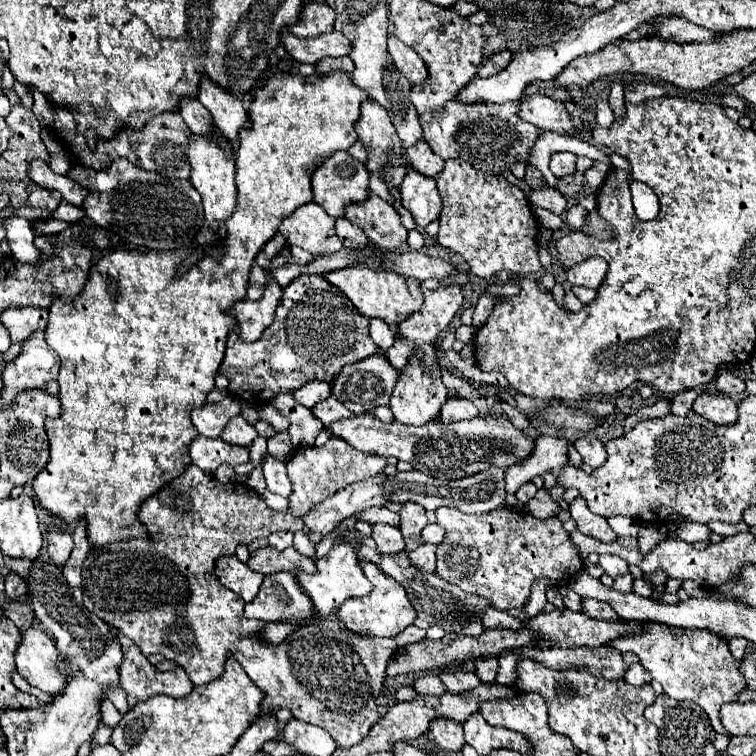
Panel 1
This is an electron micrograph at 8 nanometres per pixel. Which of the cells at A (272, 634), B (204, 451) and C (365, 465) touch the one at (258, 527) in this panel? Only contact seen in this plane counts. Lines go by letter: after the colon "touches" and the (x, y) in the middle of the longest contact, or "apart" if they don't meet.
A: touches (282, 640)
B: touches (202, 470)
C: touches (293, 514)

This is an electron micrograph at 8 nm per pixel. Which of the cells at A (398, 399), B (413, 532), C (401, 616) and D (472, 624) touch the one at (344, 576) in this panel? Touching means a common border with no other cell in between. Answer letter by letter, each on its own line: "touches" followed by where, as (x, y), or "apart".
A: apart
B: apart
C: touches (363, 595)
D: touches (358, 545)

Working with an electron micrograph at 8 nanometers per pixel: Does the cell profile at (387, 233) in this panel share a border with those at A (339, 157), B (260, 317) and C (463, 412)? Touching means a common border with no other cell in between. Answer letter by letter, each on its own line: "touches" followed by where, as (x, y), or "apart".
A: touches (356, 203)
B: apart
C: apart

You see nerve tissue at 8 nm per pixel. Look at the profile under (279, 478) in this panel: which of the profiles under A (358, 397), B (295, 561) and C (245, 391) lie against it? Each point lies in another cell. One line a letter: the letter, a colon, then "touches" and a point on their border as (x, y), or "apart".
A: apart
B: apart
C: apart

